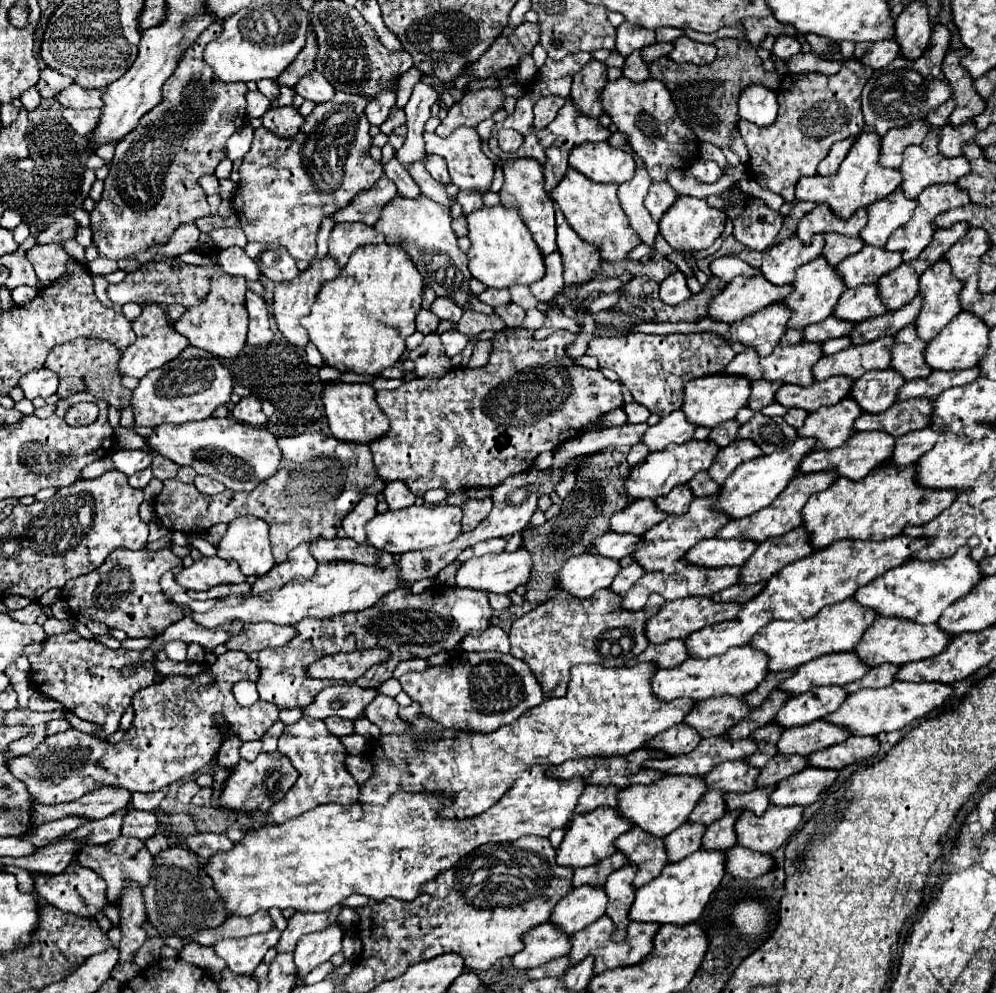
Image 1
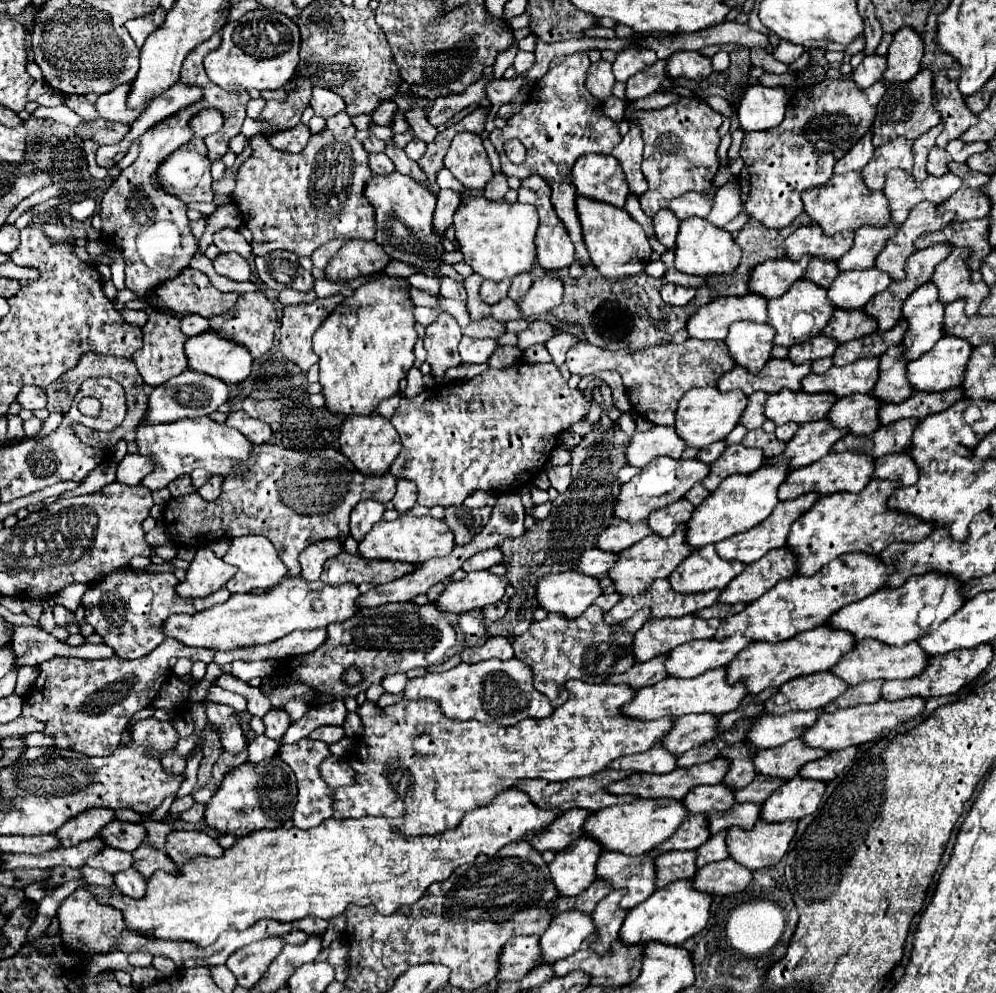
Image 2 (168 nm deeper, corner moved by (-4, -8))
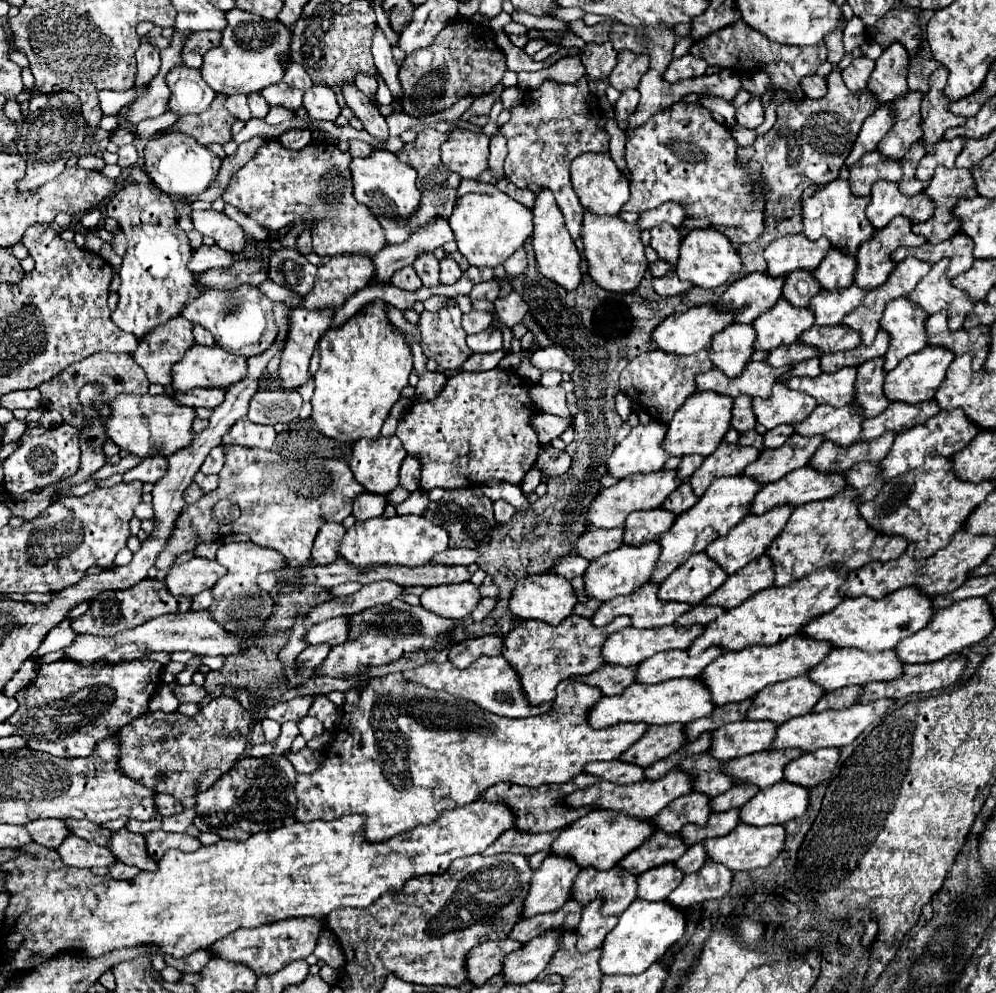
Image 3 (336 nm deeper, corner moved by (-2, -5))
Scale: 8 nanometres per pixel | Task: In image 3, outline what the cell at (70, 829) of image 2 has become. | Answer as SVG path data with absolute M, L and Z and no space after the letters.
M35 819L25 825L29 831L31 839L43 847L57 849L63 843L63 837L67 837L65 821L55 821L55 819Z

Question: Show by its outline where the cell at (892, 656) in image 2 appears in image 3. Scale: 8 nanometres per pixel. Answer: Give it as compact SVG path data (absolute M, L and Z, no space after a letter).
M831 649L829 655L817 665L813 667L807 675L813 683L817 683L819 687L823 687L827 693L847 687L847 685L867 685L871 681L893 681L895 677L899 677L901 673L899 661L895 661L895 653L893 651L883 651L883 653L863 653L859 649Z

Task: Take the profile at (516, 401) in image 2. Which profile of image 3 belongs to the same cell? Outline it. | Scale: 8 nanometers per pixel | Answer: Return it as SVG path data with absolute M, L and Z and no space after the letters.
M489 369L479 373L459 373L447 379L441 393L425 403L413 405L401 419L397 427L397 437L405 445L407 453L415 453L421 459L421 489L431 491L433 487L461 489L477 487L489 479L507 481L511 485L521 485L525 473L535 465L541 443L537 433L529 427L529 419L535 407L529 397L529 383L521 379L515 371Z

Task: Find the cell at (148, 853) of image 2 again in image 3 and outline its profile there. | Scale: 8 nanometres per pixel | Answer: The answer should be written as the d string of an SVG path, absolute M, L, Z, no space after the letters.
M125 827L117 833L111 833L111 841L107 849L115 855L117 861L125 865L133 865L141 871L157 869L157 861L153 857L147 857L147 849L143 845L143 835L131 833Z

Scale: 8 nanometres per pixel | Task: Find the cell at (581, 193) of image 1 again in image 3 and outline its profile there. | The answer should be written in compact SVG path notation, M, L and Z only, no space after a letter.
M585 213L581 237L585 243L587 273L601 289L625 295L625 293L633 293L639 287L649 263L643 253L643 243L641 243L637 225L629 225L621 221L617 215L615 217L591 217L591 213Z

